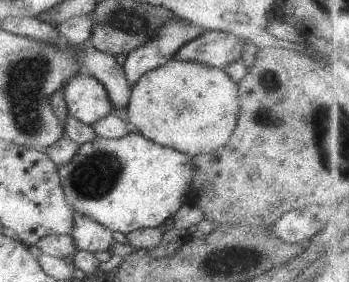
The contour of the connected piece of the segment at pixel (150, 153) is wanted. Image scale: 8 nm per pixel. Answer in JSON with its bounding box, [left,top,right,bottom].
[56,132,193,236]

